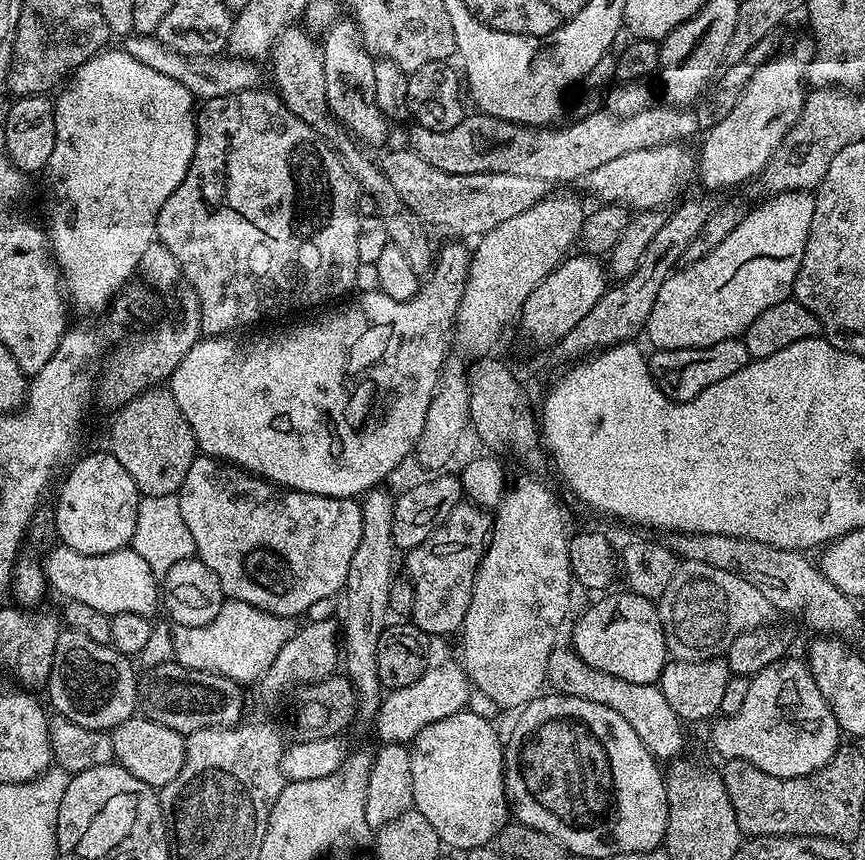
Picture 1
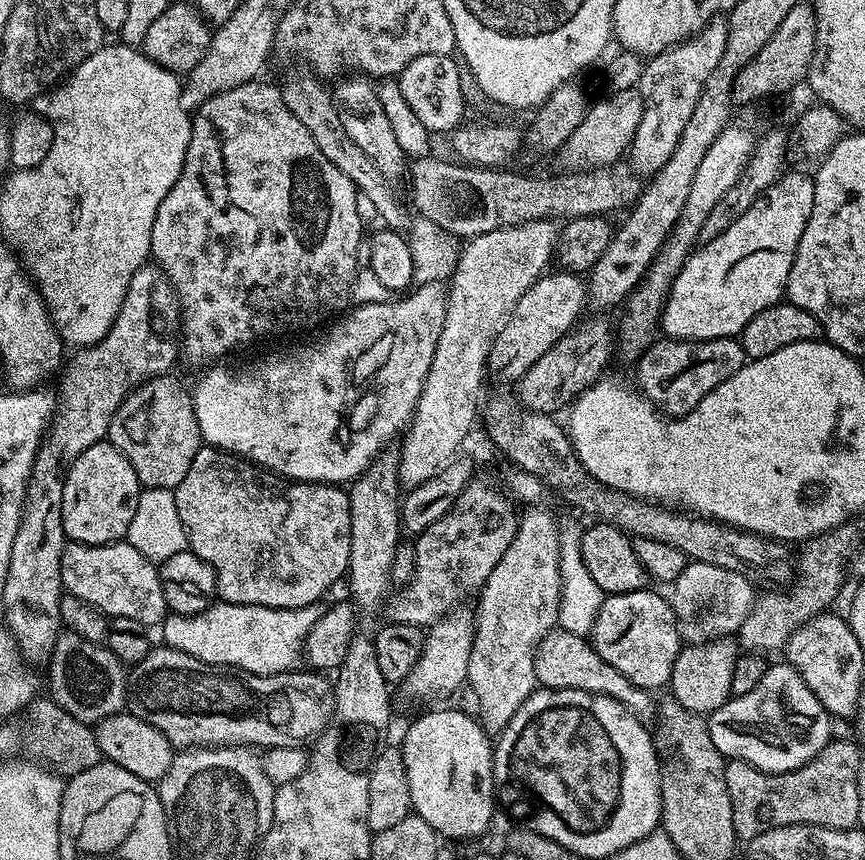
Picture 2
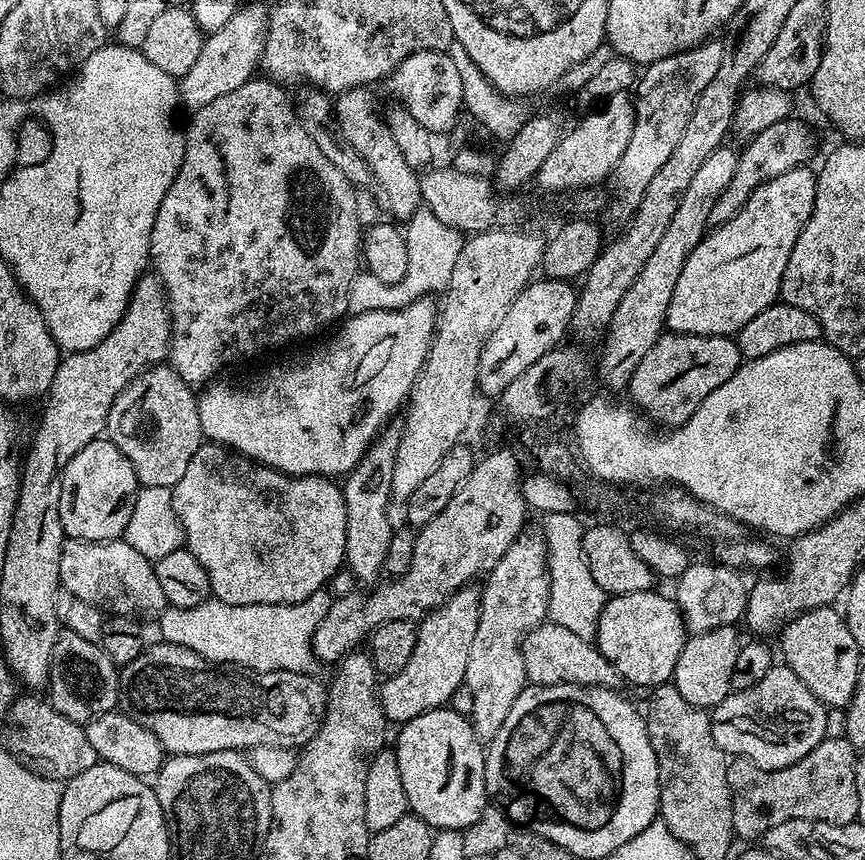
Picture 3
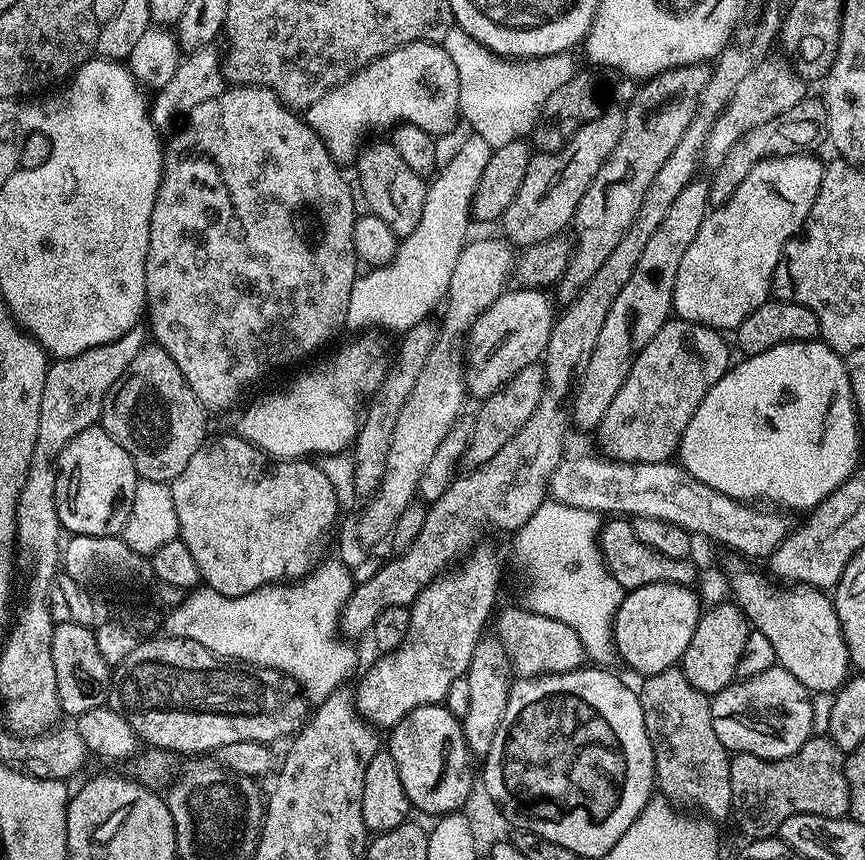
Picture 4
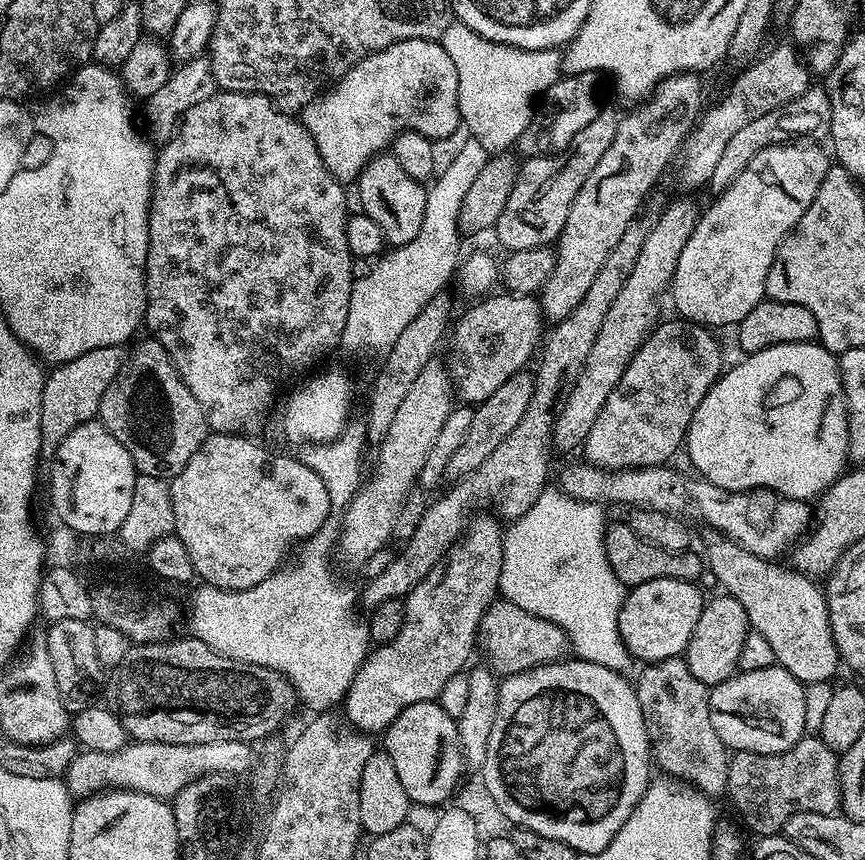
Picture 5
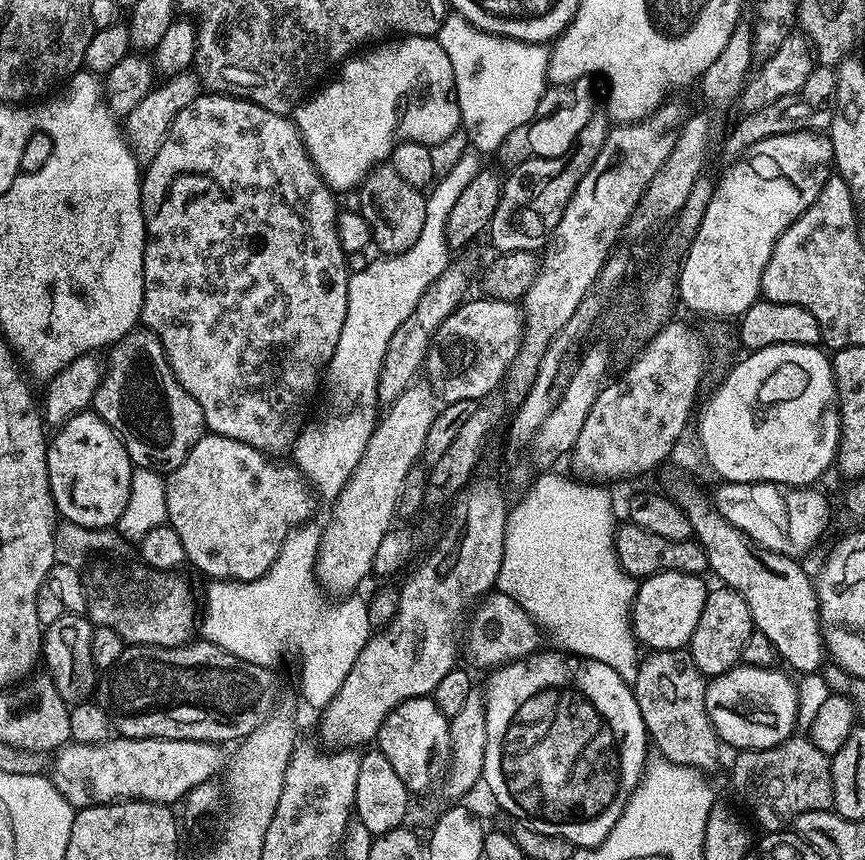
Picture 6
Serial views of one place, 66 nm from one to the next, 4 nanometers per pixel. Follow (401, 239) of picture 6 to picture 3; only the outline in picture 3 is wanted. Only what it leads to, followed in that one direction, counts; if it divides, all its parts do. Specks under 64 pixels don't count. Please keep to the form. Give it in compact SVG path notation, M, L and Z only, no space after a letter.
M361 86L348 88L335 97L334 115L338 131L346 143L354 146L362 162L366 162L374 189L376 188L380 195L380 204L393 216L389 217L396 222L407 222L422 208L418 172L410 166L410 162L406 162L406 158L398 150L398 145L394 143L394 138L382 119L381 109L376 109L376 104L368 92L371 91Z

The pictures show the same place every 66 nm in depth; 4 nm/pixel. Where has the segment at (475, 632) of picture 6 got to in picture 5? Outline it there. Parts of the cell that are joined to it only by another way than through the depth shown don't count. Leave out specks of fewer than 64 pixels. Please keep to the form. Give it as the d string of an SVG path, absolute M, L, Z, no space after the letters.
M503 598L493 599L492 605L484 611L480 620L478 644L488 651L488 656L496 664L508 668L509 673L525 672L527 668L537 668L539 664L555 664L569 655L568 636L557 624L538 618L522 606Z

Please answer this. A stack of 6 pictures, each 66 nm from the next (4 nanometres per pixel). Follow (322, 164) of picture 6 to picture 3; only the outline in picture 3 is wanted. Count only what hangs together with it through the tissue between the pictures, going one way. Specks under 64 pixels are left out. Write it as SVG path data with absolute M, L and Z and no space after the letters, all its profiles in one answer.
M415 52L410 54L392 71L390 82L392 82L392 92L396 95L395 99L403 104L406 110L410 110L410 114L414 114L414 118L418 118L418 122L422 122L422 126L426 126L428 131L433 134L439 134L439 132L446 131L447 128L454 127L460 112L462 114L464 103L462 79L459 77L458 69L454 66L448 52Z

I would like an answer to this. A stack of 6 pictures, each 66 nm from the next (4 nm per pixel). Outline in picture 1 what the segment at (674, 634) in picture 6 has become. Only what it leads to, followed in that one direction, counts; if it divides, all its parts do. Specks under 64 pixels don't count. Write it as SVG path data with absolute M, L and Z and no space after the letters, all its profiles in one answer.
M621 590L617 596L608 595L596 598L581 614L572 632L571 647L580 655L582 662L606 674L614 674L614 678L656 684L670 659L659 607L646 597L635 596L627 590Z

